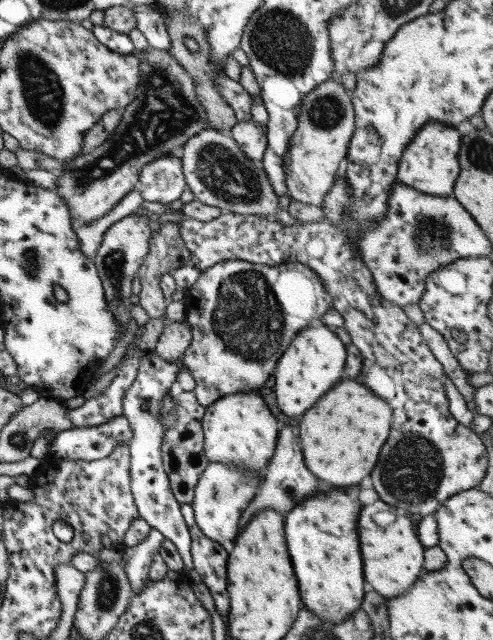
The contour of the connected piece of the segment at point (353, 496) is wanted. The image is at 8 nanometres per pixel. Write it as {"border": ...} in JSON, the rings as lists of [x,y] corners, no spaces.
{"border":[[[359,486],[347,488],[333,488],[325,494],[315,494],[311,500],[299,502],[292,506],[284,515],[283,522],[286,547],[291,559],[291,566],[299,586],[299,596],[303,606],[314,612],[320,619],[338,623],[348,619],[360,608],[363,598],[363,570],[361,570],[361,556],[359,556],[359,542],[357,542],[357,514],[361,502],[357,500]]]}

